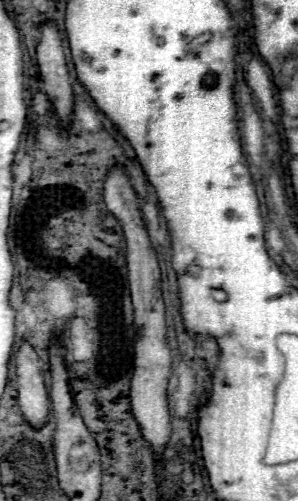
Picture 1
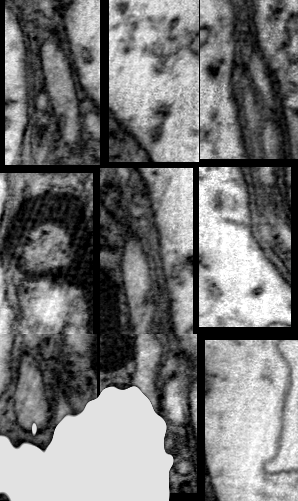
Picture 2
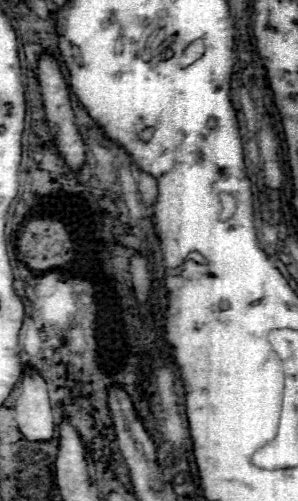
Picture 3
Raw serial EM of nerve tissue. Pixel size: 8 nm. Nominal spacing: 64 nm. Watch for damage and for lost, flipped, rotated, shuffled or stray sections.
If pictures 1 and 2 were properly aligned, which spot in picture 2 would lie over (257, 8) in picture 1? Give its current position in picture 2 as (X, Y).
(258, 0)

